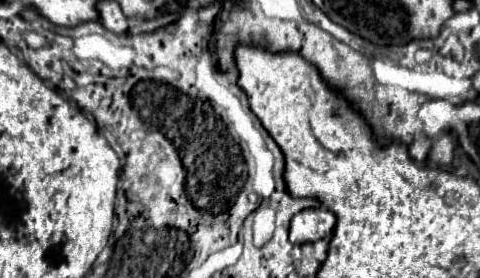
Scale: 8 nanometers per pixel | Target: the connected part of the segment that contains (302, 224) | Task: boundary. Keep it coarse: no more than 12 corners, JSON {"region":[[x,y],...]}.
{"region":[[323,207],[299,211],[289,225],[293,245],[327,237],[335,215]]}

